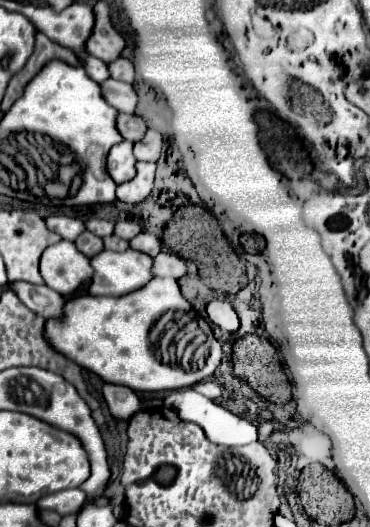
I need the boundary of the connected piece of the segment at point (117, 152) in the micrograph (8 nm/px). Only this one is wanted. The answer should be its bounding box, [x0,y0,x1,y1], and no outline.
[108,142,136,184]

